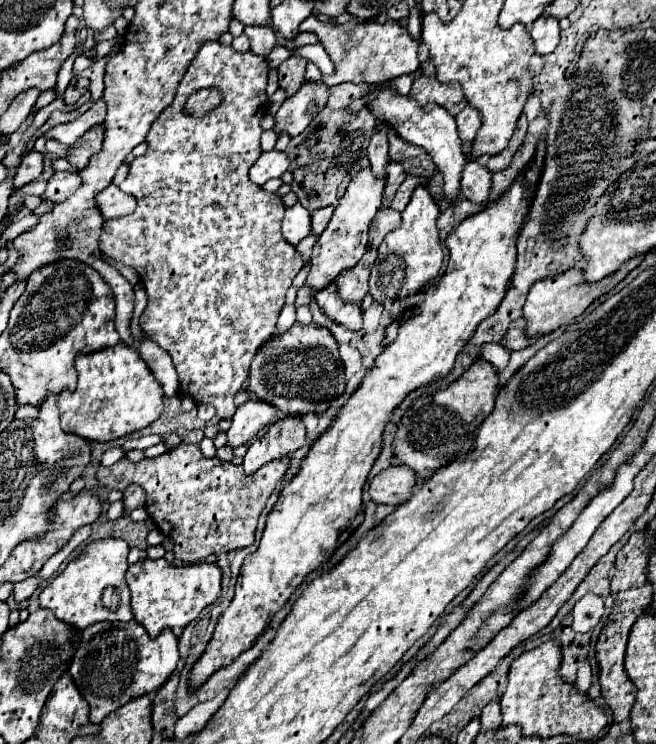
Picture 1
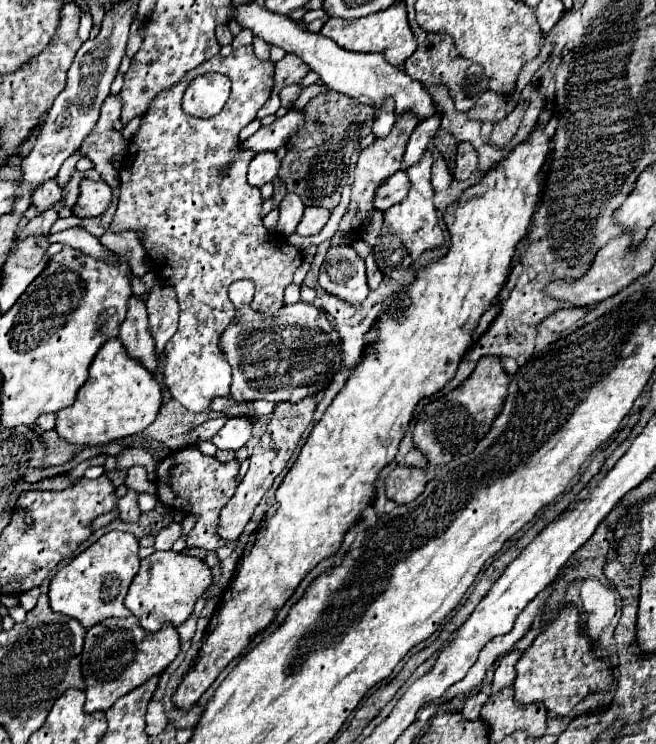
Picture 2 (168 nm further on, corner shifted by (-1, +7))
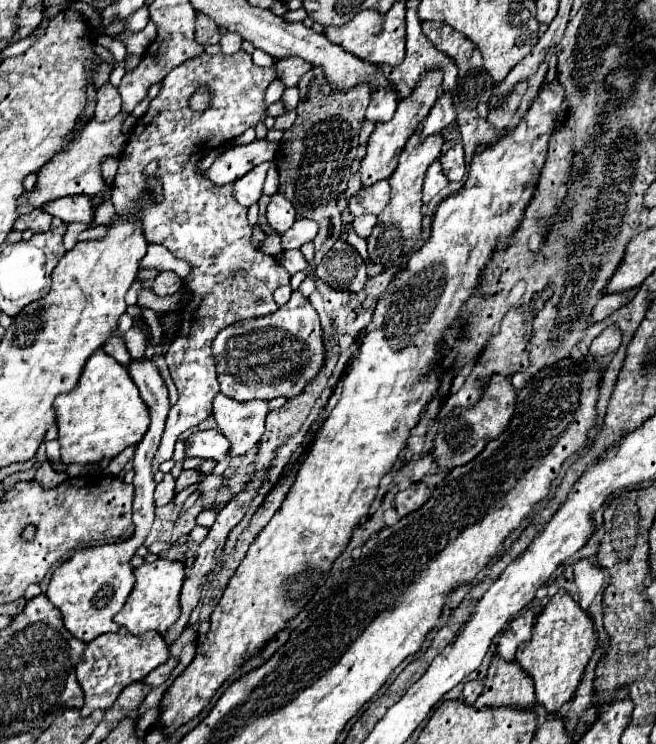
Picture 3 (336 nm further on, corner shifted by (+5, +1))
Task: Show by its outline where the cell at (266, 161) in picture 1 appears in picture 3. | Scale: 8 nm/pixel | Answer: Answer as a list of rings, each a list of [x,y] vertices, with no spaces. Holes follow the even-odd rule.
[[[258,164],[258,166],[254,166],[254,170],[250,170],[240,180],[234,182],[234,198],[242,206],[250,206],[250,204],[258,202],[258,198],[262,196],[262,184],[264,184],[268,166],[270,164]]]

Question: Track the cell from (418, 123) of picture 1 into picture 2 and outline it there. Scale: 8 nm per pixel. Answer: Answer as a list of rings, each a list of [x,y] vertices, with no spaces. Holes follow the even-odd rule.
[[[258,2],[234,6],[232,20],[236,20],[240,24],[240,28],[250,28],[254,32],[254,36],[266,40],[270,46],[280,46],[286,52],[300,56],[320,76],[320,82],[324,86],[328,86],[330,90],[336,90],[340,94],[360,100],[362,104],[370,104],[376,108],[380,104],[384,104],[386,96],[392,96],[396,100],[398,116],[404,112],[414,112],[414,114],[418,114],[420,120],[426,120],[428,116],[436,114],[434,100],[432,100],[432,96],[428,96],[426,88],[420,82],[412,80],[408,74],[404,74],[402,68],[388,64],[384,60],[384,56],[380,56],[380,54],[364,54],[364,52],[344,50],[334,40],[324,38],[322,34],[308,32],[302,22],[294,22],[290,16],[272,14]]]

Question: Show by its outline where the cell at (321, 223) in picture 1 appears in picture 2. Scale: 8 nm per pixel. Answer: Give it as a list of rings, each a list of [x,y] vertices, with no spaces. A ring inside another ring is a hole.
[[[306,208],[300,224],[296,226],[296,234],[300,236],[318,234],[328,222],[328,218],[330,218],[330,212],[324,212],[324,208]]]

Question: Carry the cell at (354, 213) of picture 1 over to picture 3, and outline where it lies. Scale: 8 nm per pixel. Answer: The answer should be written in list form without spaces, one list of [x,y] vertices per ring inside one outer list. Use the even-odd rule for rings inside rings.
[[[430,72],[426,74],[424,78],[420,78],[418,86],[414,88],[414,92],[408,96],[408,98],[402,98],[400,104],[398,104],[398,110],[394,112],[394,118],[390,122],[384,122],[384,124],[378,124],[376,130],[372,132],[370,140],[368,140],[368,146],[366,146],[366,156],[362,158],[360,162],[360,174],[362,174],[362,188],[378,182],[378,180],[384,180],[384,178],[390,178],[392,170],[396,170],[398,166],[398,158],[400,158],[400,152],[404,148],[404,144],[408,142],[408,138],[422,126],[422,122],[426,120],[426,114],[430,114],[436,98],[438,98],[438,88],[442,84],[442,72]]]

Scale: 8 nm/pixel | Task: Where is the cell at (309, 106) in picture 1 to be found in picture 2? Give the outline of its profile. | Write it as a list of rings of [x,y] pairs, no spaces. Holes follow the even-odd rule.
[[[288,110],[284,118],[276,118],[270,126],[260,126],[260,130],[240,144],[240,150],[252,150],[254,154],[260,152],[276,152],[280,146],[288,142],[292,132],[304,124],[302,112]]]

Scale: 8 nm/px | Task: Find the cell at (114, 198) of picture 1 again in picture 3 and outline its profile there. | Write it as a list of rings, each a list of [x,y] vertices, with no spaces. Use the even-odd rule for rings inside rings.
[[[78,194],[74,198],[58,198],[54,202],[48,202],[44,210],[56,218],[62,218],[66,224],[72,224],[72,222],[92,224],[94,222],[92,198],[86,198],[84,194]]]

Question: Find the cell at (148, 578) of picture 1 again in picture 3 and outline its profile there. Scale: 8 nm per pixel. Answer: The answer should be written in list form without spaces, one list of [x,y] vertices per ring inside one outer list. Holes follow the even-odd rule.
[[[158,558],[152,564],[142,564],[134,570],[136,586],[130,592],[124,608],[114,616],[114,622],[128,628],[134,636],[146,634],[150,630],[158,634],[166,634],[166,630],[178,620],[178,598],[186,578],[184,564],[178,560],[164,560]]]

